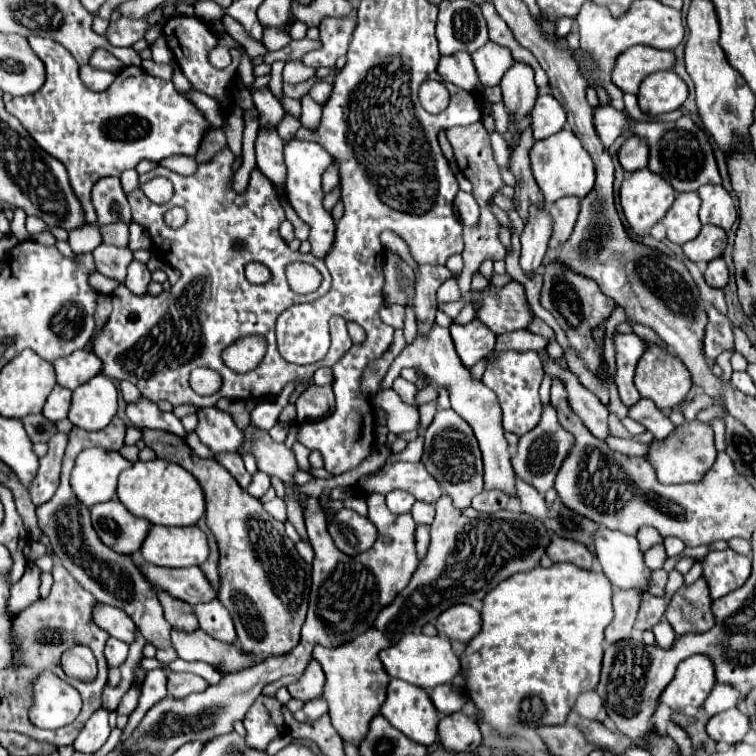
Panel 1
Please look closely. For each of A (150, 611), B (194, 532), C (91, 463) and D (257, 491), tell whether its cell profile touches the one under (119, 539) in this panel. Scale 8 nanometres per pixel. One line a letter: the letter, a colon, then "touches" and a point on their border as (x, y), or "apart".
A: touches (101, 539)
B: touches (145, 537)
C: touches (102, 502)
D: apart

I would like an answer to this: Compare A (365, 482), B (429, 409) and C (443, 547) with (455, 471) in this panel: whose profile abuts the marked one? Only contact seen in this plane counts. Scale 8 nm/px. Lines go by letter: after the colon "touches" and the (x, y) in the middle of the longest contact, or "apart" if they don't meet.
A: touches (432, 476)
B: touches (431, 421)
C: touches (454, 504)

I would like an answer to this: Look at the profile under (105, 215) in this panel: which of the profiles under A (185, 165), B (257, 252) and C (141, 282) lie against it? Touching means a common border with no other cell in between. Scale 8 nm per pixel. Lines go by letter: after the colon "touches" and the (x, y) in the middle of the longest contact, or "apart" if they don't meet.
A: apart
B: touches (129, 206)
C: apart

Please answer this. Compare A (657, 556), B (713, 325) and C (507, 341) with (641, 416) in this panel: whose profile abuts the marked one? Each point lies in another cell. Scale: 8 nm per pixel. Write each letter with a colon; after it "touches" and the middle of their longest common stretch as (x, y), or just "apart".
A: apart
B: apart
C: apart

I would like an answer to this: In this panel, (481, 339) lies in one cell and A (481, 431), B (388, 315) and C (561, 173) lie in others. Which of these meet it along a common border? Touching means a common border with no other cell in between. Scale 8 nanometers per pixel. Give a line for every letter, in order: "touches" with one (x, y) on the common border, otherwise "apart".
A: touches (455, 350)
B: apart
C: apart

